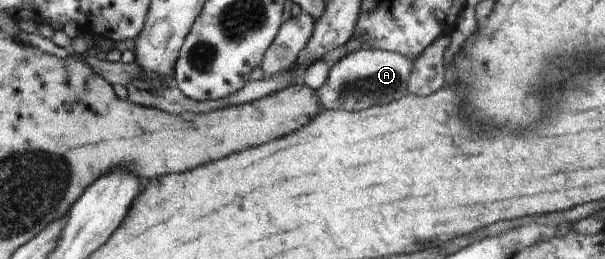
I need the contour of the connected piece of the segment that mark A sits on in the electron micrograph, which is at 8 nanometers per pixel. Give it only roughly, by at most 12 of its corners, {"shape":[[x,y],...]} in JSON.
{"shape":[[365,49],[330,67],[321,109],[401,99],[414,59]]}

